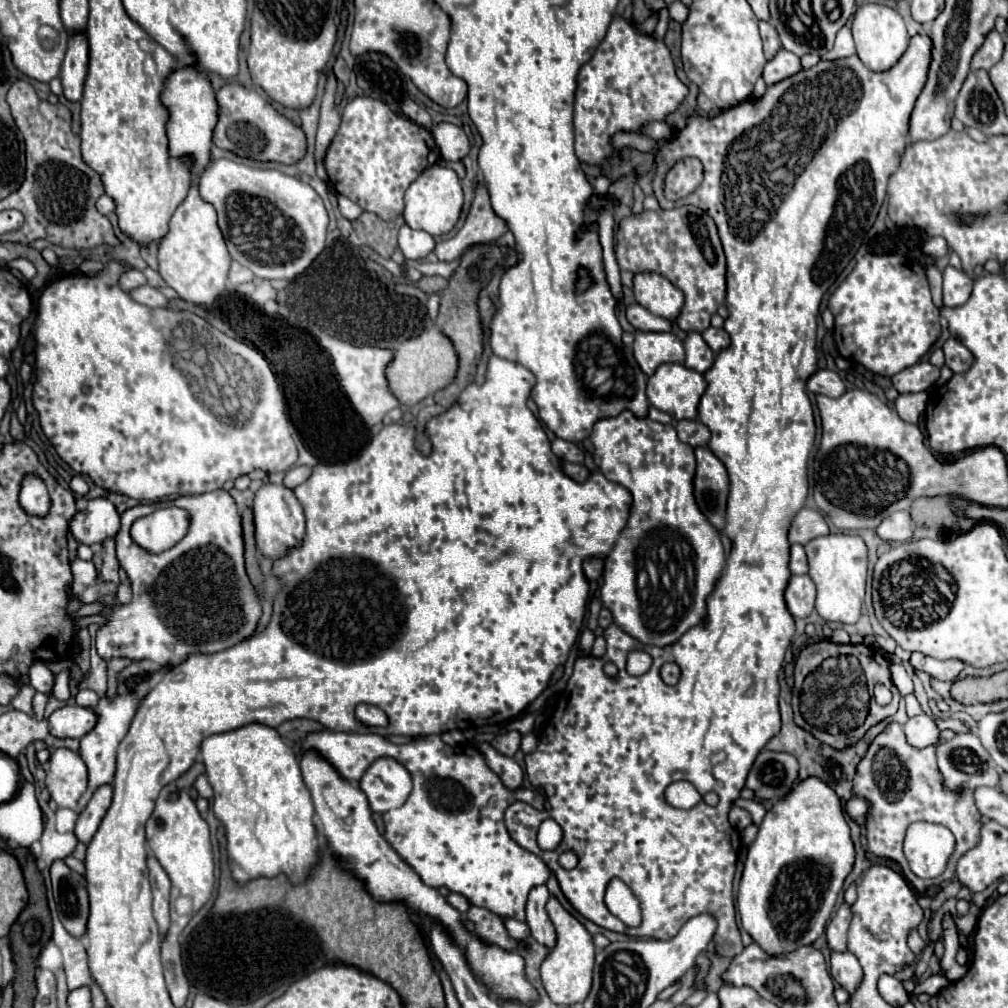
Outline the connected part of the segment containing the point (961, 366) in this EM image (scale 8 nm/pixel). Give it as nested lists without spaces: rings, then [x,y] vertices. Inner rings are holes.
[[[950,337],[942,349],[946,355],[946,367],[952,369],[952,373],[966,373],[972,367],[974,355],[962,343],[958,343],[958,339]]]

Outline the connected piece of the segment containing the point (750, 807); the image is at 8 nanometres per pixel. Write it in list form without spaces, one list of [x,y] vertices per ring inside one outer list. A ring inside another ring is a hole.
[[[738,799],[734,805],[738,805],[738,807],[746,809],[746,811],[752,815],[752,819],[754,819],[754,823],[756,823],[756,825],[760,825],[760,823],[762,823],[762,817],[764,817],[766,809],[764,809],[764,805],[762,805],[760,801],[746,801],[746,799]]]

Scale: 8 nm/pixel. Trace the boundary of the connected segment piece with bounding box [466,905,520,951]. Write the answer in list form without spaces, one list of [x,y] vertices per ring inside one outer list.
[[[470,907],[468,913],[466,913],[466,919],[470,919],[474,925],[476,925],[476,937],[488,945],[498,945],[506,951],[514,951],[518,949],[518,941],[510,939],[508,933],[506,933],[506,927],[504,927],[504,921],[490,913],[488,909],[484,907]]]

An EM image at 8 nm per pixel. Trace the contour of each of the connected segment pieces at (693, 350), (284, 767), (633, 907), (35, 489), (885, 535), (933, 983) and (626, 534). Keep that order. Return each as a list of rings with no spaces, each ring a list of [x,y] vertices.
[[[688,333],[686,341],[684,341],[684,349],[686,349],[684,365],[688,369],[694,369],[698,373],[706,373],[712,367],[714,353],[698,333]]]
[[[248,723],[230,733],[206,737],[200,745],[200,751],[208,781],[214,789],[212,809],[226,827],[228,861],[234,873],[232,877],[238,883],[246,883],[260,875],[274,877],[278,873],[286,873],[292,883],[302,883],[308,875],[310,865],[316,863],[320,841],[314,827],[312,797],[302,781],[294,749],[282,741],[276,729],[262,723]]]
[[[612,879],[608,883],[604,901],[610,913],[626,925],[640,925],[640,903],[626,883],[622,883],[620,879]]]
[[[28,475],[24,481],[22,481],[22,491],[20,491],[20,505],[26,513],[30,515],[40,515],[44,517],[48,513],[48,491],[46,491],[46,485],[34,477],[34,475]]]
[[[896,511],[876,527],[878,537],[884,541],[910,541],[912,531],[914,531],[914,525],[910,521],[908,511]]]
[[[930,977],[928,981],[924,981],[924,983],[920,983],[920,985],[916,985],[916,989],[914,989],[914,993],[918,995],[918,993],[930,993],[930,995],[936,995],[938,991],[940,991],[940,987],[942,985],[948,985],[950,981],[946,981],[944,977]]]
[[[632,411],[600,419],[594,425],[590,441],[594,443],[594,463],[600,467],[602,475],[630,489],[634,497],[628,525],[606,557],[604,581],[600,587],[602,603],[612,611],[614,623],[638,641],[656,647],[670,645],[706,617],[706,597],[714,589],[724,567],[720,533],[694,503],[694,447],[682,443],[672,425],[662,425],[648,417],[638,419]]]

